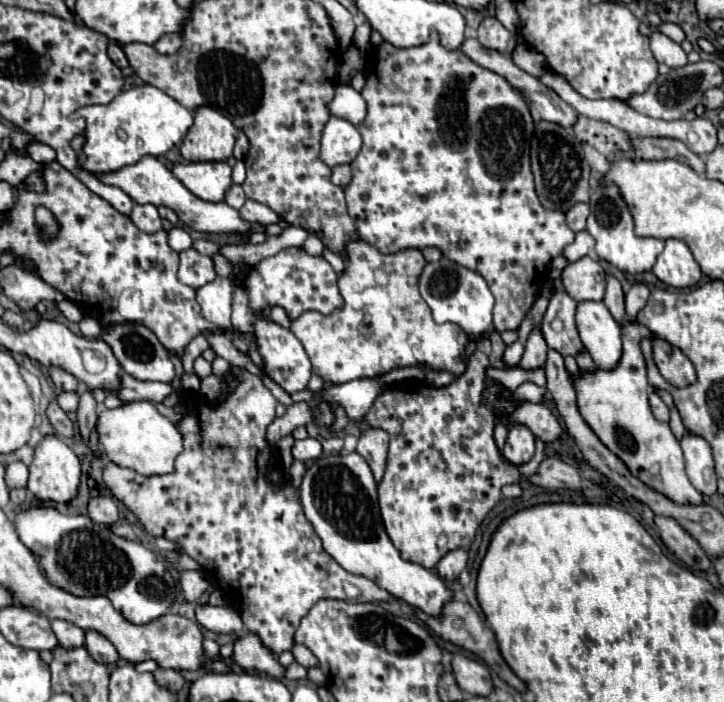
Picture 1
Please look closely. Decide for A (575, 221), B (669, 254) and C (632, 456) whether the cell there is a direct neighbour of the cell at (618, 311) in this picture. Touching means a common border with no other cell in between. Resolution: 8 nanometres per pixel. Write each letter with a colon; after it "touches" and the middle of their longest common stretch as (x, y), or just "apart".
A: apart
B: apart
C: touches (625, 310)

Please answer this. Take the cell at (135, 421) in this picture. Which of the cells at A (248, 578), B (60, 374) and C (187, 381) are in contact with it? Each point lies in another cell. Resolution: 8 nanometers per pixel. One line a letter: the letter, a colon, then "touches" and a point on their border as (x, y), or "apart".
A: touches (155, 474)
B: apart
C: apart

